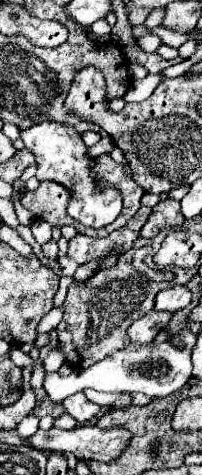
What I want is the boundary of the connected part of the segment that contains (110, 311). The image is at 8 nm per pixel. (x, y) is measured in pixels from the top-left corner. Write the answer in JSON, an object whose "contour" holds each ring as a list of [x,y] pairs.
{"contour":[[[138,238],[128,252],[118,256],[116,266],[98,270],[84,282],[70,284],[64,320],[56,328],[58,348],[70,366],[74,368],[82,368],[86,364],[92,366],[94,362],[100,362],[102,358],[126,348],[130,344],[126,328],[154,308],[154,298],[160,290],[179,284],[178,280],[153,282],[132,268],[132,256],[144,244],[146,240]]]}

